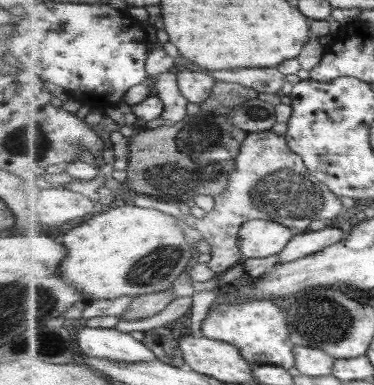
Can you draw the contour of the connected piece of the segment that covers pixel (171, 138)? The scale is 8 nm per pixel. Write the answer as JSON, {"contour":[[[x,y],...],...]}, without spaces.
{"contour":[[[218,81],[213,88],[211,97],[200,105],[200,114],[188,115],[183,121],[166,123],[141,130],[137,135],[127,138],[130,148],[127,165],[127,177],[125,185],[134,194],[147,193],[151,197],[155,195],[165,197],[163,200],[183,204],[187,199],[197,195],[214,195],[226,191],[226,187],[232,171],[235,171],[236,160],[240,154],[243,140],[249,132],[235,127],[228,118],[228,111],[233,106],[240,106],[250,99],[257,99],[259,92],[241,85],[240,83],[227,83]]]}

